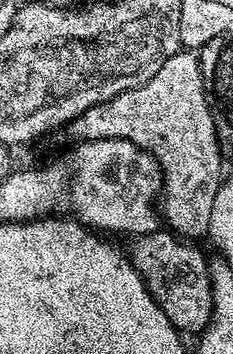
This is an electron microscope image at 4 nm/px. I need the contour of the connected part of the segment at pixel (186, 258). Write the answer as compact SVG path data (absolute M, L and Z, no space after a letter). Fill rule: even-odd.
M157 229L141 235L130 250L134 269L142 277L150 297L166 313L176 330L185 336L199 336L211 319L211 283L209 256L199 251L195 242L180 238L167 230Z

